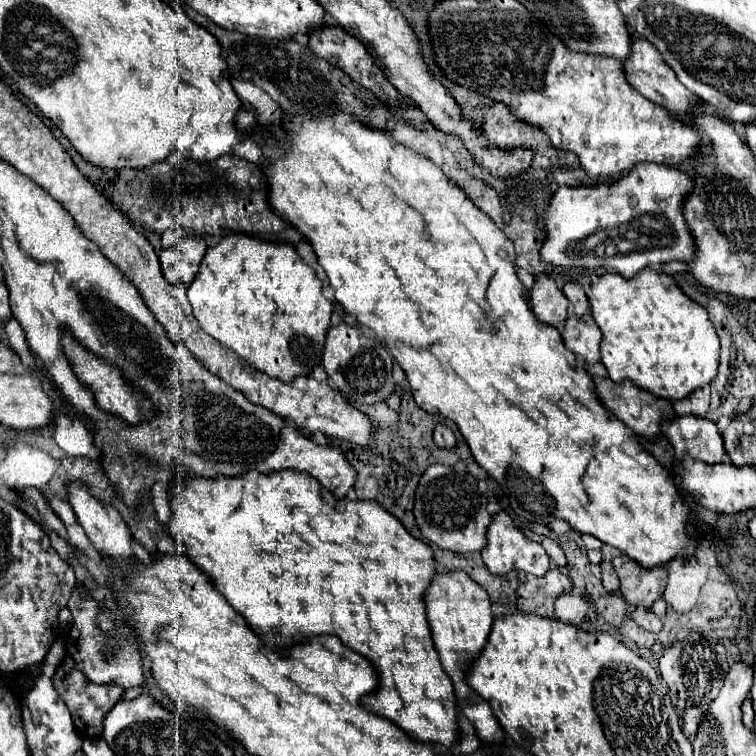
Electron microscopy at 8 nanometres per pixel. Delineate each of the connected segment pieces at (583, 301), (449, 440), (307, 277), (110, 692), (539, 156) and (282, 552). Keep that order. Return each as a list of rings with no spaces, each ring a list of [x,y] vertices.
[[[567,283],[565,285],[565,297],[571,301],[571,313],[575,317],[583,317],[583,315],[589,313],[589,299],[579,285]]]
[[[437,425],[437,427],[435,427],[433,439],[435,439],[437,447],[441,447],[441,449],[453,449],[453,447],[455,447],[455,435],[453,435],[451,429],[445,427],[445,425]]]
[[[229,235],[215,247],[207,249],[197,271],[197,279],[193,279],[187,293],[201,329],[239,357],[247,359],[247,363],[255,369],[275,379],[291,381],[297,375],[309,375],[309,371],[321,363],[325,335],[331,327],[333,305],[323,293],[321,279],[299,257],[293,245],[267,243],[247,235]]]
[[[63,659],[53,675],[53,687],[57,689],[57,693],[63,697],[65,705],[69,707],[71,711],[71,717],[73,717],[73,723],[75,723],[75,715],[81,719],[83,727],[85,727],[85,733],[89,737],[95,737],[95,735],[101,735],[103,731],[103,719],[105,715],[113,709],[113,705],[119,701],[123,689],[117,687],[117,685],[93,685],[85,679],[83,673],[79,673],[79,669],[75,667],[73,659]]]
[[[493,103],[485,111],[479,129],[485,135],[489,147],[531,149],[533,151],[531,169],[535,171],[549,167],[553,169],[553,147],[549,143],[549,137],[543,131],[517,121],[503,103]]]
[[[291,469],[277,471],[277,473],[247,471],[247,473],[237,475],[237,477],[215,475],[215,477],[207,479],[207,477],[193,476],[185,479],[185,481],[177,479],[170,484],[170,487],[173,494],[169,505],[173,507],[173,515],[171,515],[171,521],[167,525],[169,533],[183,547],[185,555],[197,567],[201,567],[201,571],[205,571],[213,579],[215,587],[225,595],[225,599],[233,605],[233,609],[239,611],[249,621],[249,625],[265,637],[265,641],[271,647],[273,647],[273,643],[277,643],[277,647],[283,649],[283,647],[291,645],[293,639],[299,641],[301,637],[307,637],[307,635],[321,635],[321,633],[337,635],[347,647],[351,647],[357,653],[361,653],[363,657],[367,657],[379,673],[379,689],[375,693],[363,697],[363,705],[371,713],[377,713],[377,715],[393,721],[397,727],[401,727],[415,741],[439,743],[445,747],[451,747],[457,741],[459,725],[457,725],[453,685],[451,685],[449,675],[441,667],[441,661],[439,661],[439,655],[435,651],[431,631],[429,631],[429,625],[425,619],[423,595],[425,595],[425,589],[429,587],[429,583],[435,575],[435,559],[433,559],[433,551],[429,545],[425,545],[423,541],[409,535],[409,531],[401,525],[401,521],[397,517],[393,517],[387,509],[383,509],[377,501],[351,501],[347,497],[337,499],[333,493],[329,493],[325,487],[321,487],[311,475],[291,471]]]

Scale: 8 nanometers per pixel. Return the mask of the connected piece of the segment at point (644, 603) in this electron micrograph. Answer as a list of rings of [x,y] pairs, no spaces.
[[[627,555],[613,559],[613,567],[621,581],[623,599],[635,607],[651,607],[653,601],[663,597],[667,585],[667,567],[645,569]]]

